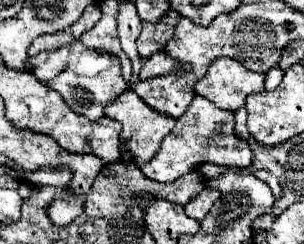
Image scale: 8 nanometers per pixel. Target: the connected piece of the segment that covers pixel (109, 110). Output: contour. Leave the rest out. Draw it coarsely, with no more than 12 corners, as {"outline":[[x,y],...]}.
{"outline":[[132,90],[106,106],[122,124],[134,164],[154,158],[176,118],[142,104]]}

